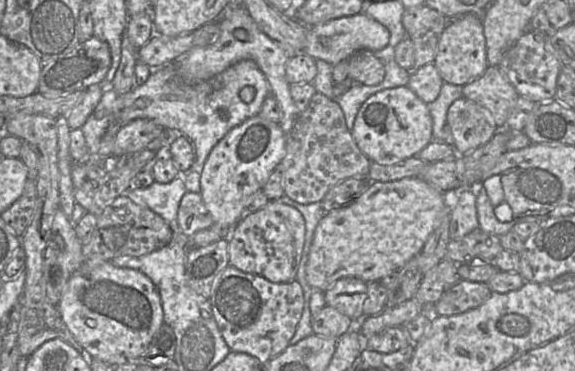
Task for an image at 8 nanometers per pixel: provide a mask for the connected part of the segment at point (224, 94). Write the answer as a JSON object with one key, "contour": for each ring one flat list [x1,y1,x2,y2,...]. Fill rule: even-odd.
{"contour":[[241,60,200,83,185,83,176,71,175,62,168,62,160,68,151,68,148,80,127,93,118,94,112,87,106,87,99,103,80,129,85,137,88,153,94,154,112,121,128,124,135,119,151,120,161,125,168,133,182,134,191,141,195,153,192,169,201,173,213,147,232,128,257,116,269,94,271,91,268,81,252,60],[245,86,255,89,255,97,249,103,243,102,239,96,239,91]]}

